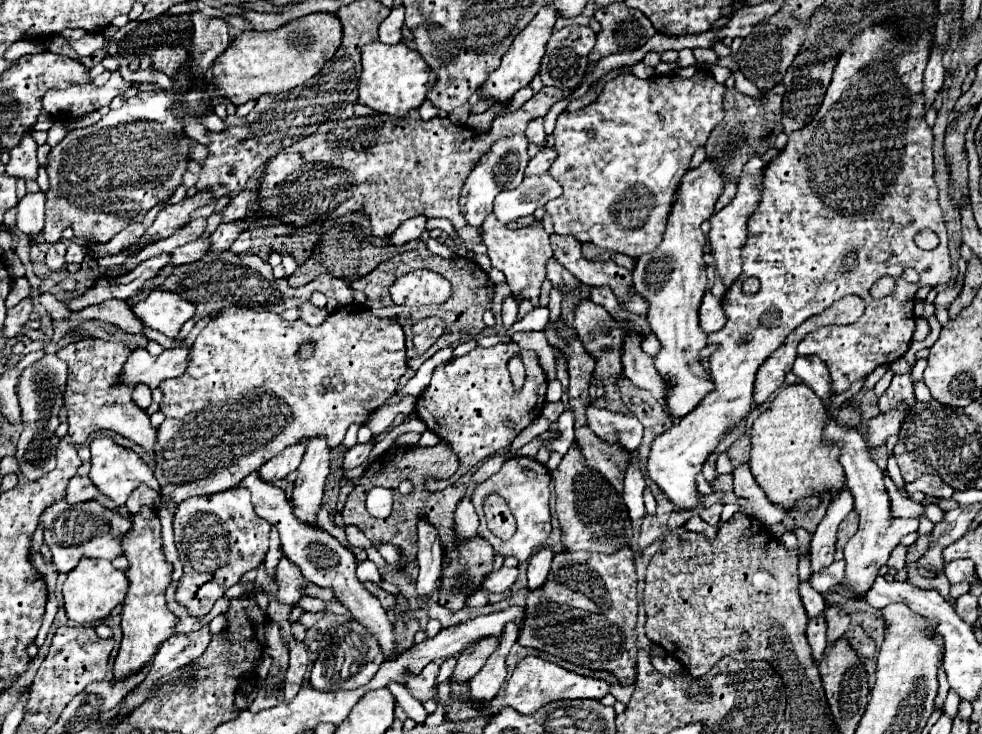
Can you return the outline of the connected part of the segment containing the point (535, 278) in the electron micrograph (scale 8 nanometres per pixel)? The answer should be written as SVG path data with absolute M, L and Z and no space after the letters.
M490 214L482 224L482 242L488 248L488 258L492 260L492 266L504 272L512 296L516 300L530 300L532 306L538 308L540 288L546 280L546 264L552 258L552 248L542 222L536 220L532 226L510 230L506 224L498 222L494 214Z

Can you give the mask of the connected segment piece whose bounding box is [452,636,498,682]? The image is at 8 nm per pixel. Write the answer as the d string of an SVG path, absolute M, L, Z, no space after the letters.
M488 636L484 640L478 640L476 644L470 644L468 648L464 648L460 658L458 658L458 664L454 668L452 680L464 682L464 680L472 678L486 664L488 656L496 650L496 644L498 644L498 638Z

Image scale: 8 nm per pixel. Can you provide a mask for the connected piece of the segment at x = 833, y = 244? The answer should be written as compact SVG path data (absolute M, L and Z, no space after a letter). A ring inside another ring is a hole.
M878 24L878 26L872 26L870 30L864 30L860 36L854 38L854 42L850 44L850 48L840 56L836 68L834 68L834 76L832 76L832 82L828 86L828 92L824 96L824 102L816 114L816 118L804 126L802 130L796 130L790 134L790 140L788 140L788 146L780 152L780 156L776 160L772 160L766 170L764 170L764 190L762 190L762 202L760 206L754 210L754 214L748 218L748 242L746 246L742 248L742 260L744 260L744 270L742 270L742 276L732 284L732 288L726 292L724 296L724 312L728 316L728 322L726 326L720 330L720 332L714 332L714 334L708 334L710 338L710 344L720 344L720 348L710 356L710 376L716 384L716 390L712 390L704 400L702 404L692 410L688 416L684 416L684 420L680 422L674 422L674 426L664 432L660 438L654 440L652 444L652 450L650 450L650 458L648 458L648 464L646 464L646 470L650 474L650 478L664 490L664 494L672 500L674 506L682 508L682 510L690 510L690 512L698 512L696 510L696 502L698 502L698 496L696 496L696 482L694 478L702 472L702 464L706 462L706 458L712 454L712 450L718 446L718 442L722 440L722 436L726 432L730 432L746 414L748 410L752 408L752 384L754 384L754 376L756 376L756 368L760 368L760 364L786 340L786 336L790 332L794 332L804 320L808 320L810 316L816 316L820 312L824 312L830 304L834 304L836 300L848 296L848 294L858 294L862 296L864 304L866 304L866 310L864 310L864 316L858 320L858 326L856 326L856 332L858 332L858 344L852 342L852 332L842 332L842 346L840 350L834 348L832 350L832 344L830 346L824 346L824 354L822 352L816 352L816 340L814 340L814 346L808 344L806 346L806 356L808 354L816 354L816 356L828 356L824 358L830 366L830 376L832 376L832 388L842 394L850 388L852 382L856 382L858 378L864 378L868 376L876 366L880 364L890 364L898 358L904 356L904 352L908 350L910 342L912 342L912 334L914 334L914 314L912 314L912 306L914 306L914 294L918 290L918 286L922 284L930 284L930 286L936 286L936 284L950 284L952 280L952 262L950 262L950 256L948 256L948 236L946 236L946 226L944 226L944 212L938 204L938 188L936 188L936 182L934 182L934 162L932 162L932 130L928 128L926 120L924 120L924 94L922 94L922 74L924 74L924 68L926 68L926 62L928 62L928 44L930 44L930 34L922 34L920 40L916 44L908 44L896 30L894 24ZM922 228L934 228L934 232L938 234L940 238L940 244L936 250L932 252L926 252L926 250L920 250L916 244L914 244L914 234L920 232ZM906 268L914 268L920 276L920 282L912 284L912 282L906 282L902 278L902 272ZM748 276L756 276L760 278L762 286L760 286L760 292L748 296L740 290L742 282L748 278ZM882 276L892 276L896 280L896 288L892 294L888 294L886 298L872 298L870 296L870 288L872 284L882 278ZM742 334L752 334L752 342L746 342L746 344L740 344L740 336Z

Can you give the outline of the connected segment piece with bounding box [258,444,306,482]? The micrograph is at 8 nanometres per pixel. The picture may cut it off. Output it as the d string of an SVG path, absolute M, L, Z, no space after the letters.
M294 444L292 448L286 448L284 452L276 454L272 460L268 460L268 464L264 464L258 470L260 480L272 482L272 480L286 478L290 472L294 472L300 466L300 460L302 460L304 452L306 452L304 444Z

